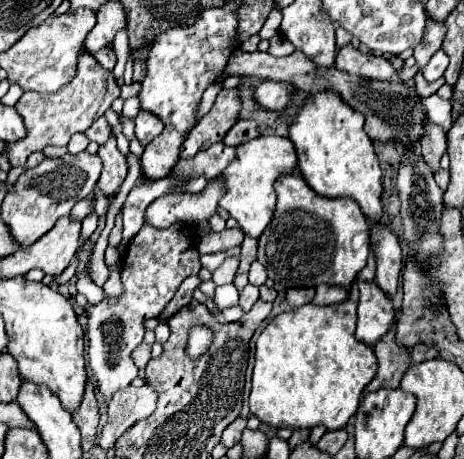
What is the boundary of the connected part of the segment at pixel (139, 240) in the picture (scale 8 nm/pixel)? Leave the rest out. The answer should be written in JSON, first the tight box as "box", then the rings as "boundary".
{"box":[87,221,201,405],"boundary":[[[147,221],[127,247],[127,259],[121,261],[123,293],[117,297],[105,297],[101,303],[87,303],[87,355],[91,367],[91,379],[105,405],[113,399],[113,393],[131,385],[137,377],[137,365],[131,359],[131,351],[143,341],[145,321],[157,317],[165,305],[173,299],[181,281],[199,273],[201,261],[193,241],[189,225],[175,223],[169,229],[155,229]]]}

